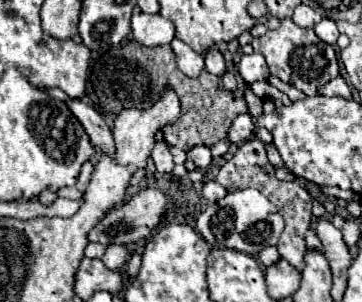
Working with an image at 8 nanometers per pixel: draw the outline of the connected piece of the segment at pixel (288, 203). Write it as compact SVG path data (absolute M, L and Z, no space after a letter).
M248 140L244 144L240 144L236 154L220 168L216 180L228 192L237 189L256 188L278 208L278 212L282 214L282 218L286 222L286 228L284 228L284 232L282 232L282 236L280 236L280 240L276 244L278 254L284 260L288 260L294 268L302 270L302 252L306 252L304 234L306 234L306 230L310 226L310 218L312 218L312 200L310 200L310 194L304 188L300 188L298 184L282 182L282 180L278 180L274 176L274 168L266 158L266 144L262 140Z

